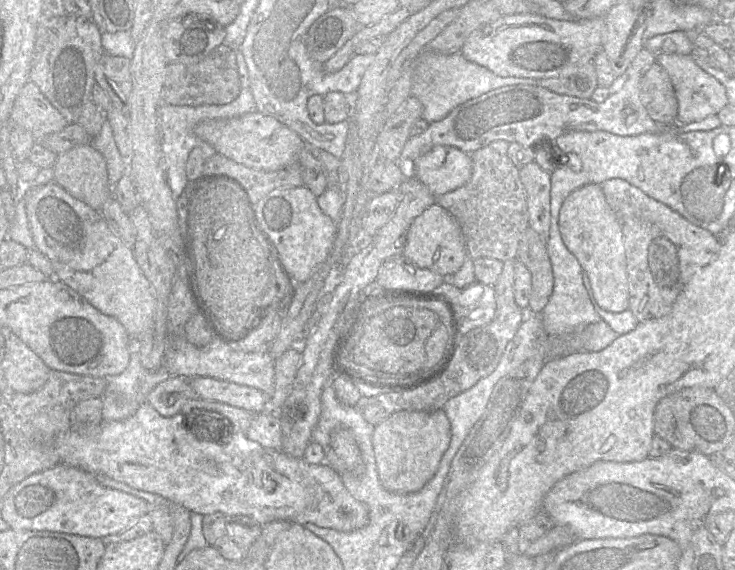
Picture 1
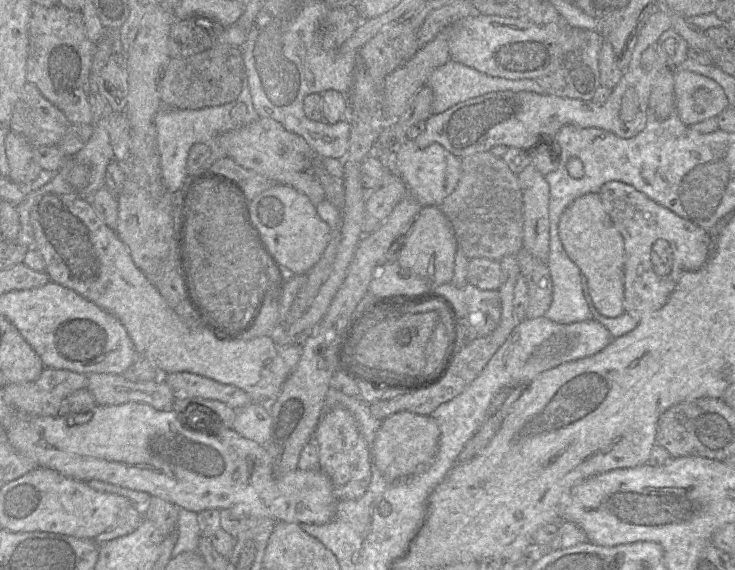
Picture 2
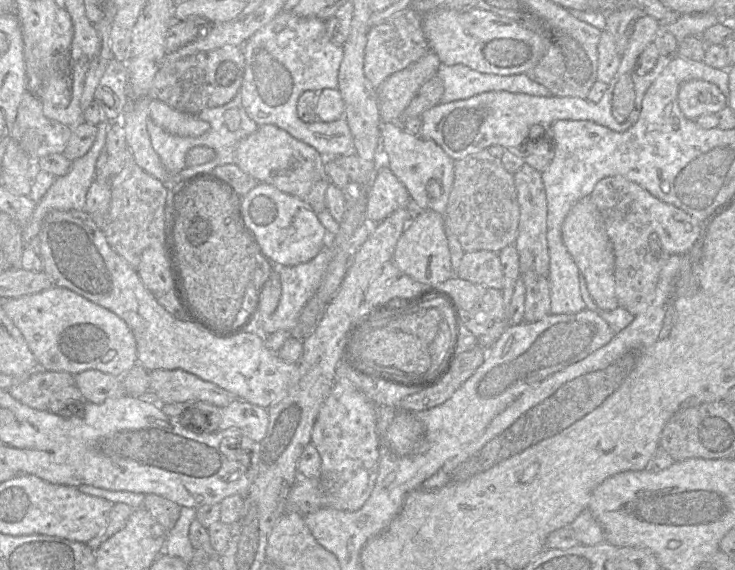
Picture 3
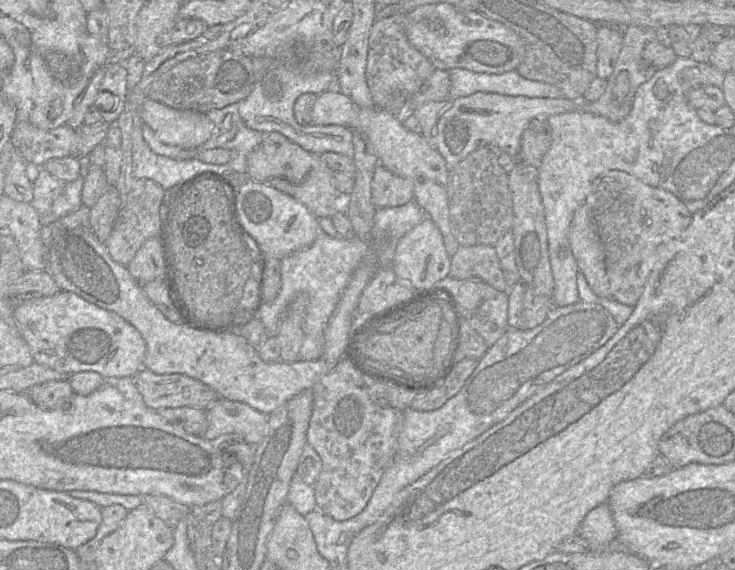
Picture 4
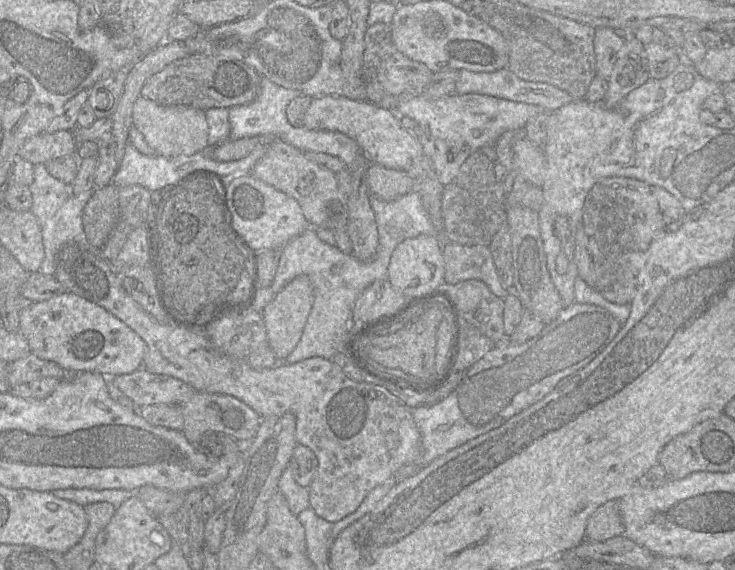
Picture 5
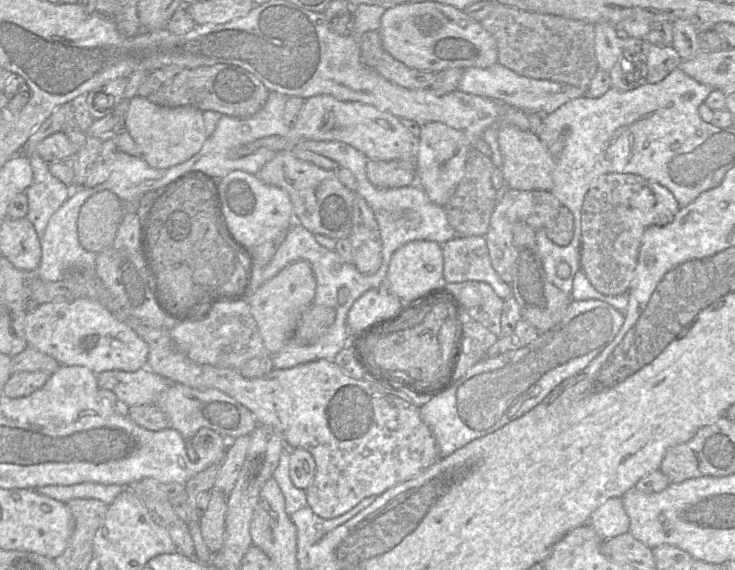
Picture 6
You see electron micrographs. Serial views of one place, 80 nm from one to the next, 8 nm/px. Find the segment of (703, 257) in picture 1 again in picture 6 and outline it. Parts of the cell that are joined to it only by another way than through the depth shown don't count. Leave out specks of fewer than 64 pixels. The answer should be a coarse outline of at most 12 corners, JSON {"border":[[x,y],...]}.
{"border":[[601,175],[581,215],[593,287],[628,293],[645,230],[680,208],[657,182]]}

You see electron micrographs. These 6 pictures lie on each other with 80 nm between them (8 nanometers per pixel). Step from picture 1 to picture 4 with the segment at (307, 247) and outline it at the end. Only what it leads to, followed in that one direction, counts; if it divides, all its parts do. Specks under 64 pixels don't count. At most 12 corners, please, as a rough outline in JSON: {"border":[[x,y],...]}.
{"border":[[252,179],[235,216],[263,255],[278,259],[321,232],[303,203]]}

